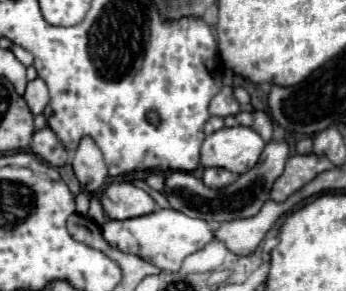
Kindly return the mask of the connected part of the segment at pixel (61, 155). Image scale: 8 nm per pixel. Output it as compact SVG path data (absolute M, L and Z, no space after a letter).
M45 127L45 129L41 129L41 131L37 131L33 135L31 151L37 157L41 157L43 161L51 163L53 167L63 167L67 163L67 151L65 151L61 141L57 139L57 135L49 127Z

